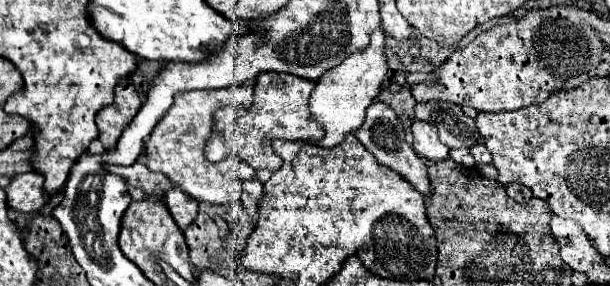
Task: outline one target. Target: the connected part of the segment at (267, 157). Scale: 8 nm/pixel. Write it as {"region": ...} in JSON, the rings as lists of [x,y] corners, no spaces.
{"region":[[[263,72],[255,78],[255,94],[249,110],[223,108],[215,112],[215,132],[207,142],[205,156],[211,162],[219,162],[229,154],[237,154],[243,162],[255,170],[277,172],[281,158],[275,156],[271,148],[273,138],[285,140],[313,140],[323,138],[323,128],[309,116],[309,96],[315,88],[313,80],[299,78],[295,74],[283,72]]]}

